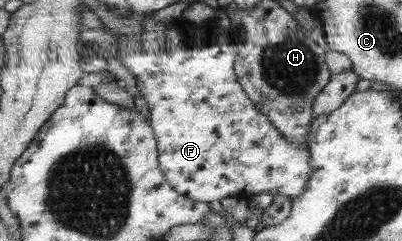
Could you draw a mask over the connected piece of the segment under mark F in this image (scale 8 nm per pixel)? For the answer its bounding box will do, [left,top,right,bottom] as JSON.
[116,19,313,203]

